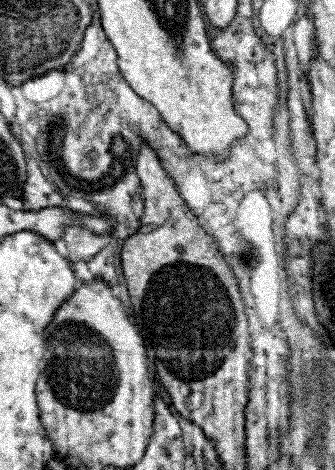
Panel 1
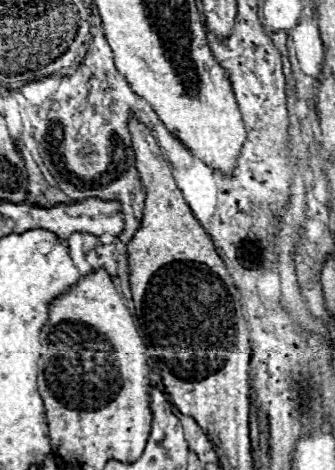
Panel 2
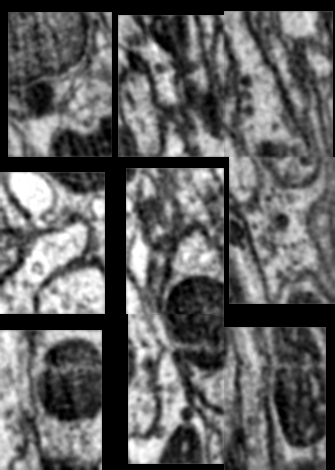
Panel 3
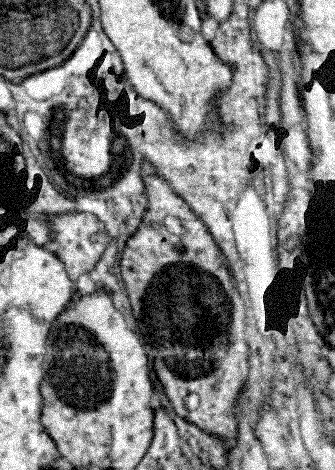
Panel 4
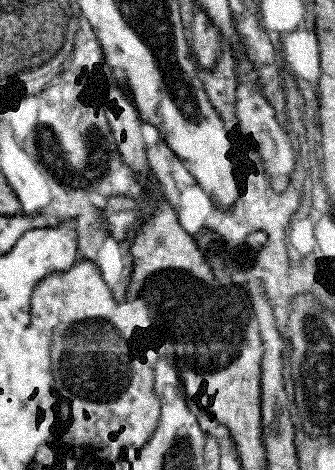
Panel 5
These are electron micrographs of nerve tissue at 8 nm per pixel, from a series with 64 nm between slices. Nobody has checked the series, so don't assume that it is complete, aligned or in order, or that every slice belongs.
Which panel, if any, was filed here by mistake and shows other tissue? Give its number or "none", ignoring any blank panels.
none

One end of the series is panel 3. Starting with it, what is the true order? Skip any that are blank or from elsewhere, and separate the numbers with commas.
3, 5, 2, 1, 4

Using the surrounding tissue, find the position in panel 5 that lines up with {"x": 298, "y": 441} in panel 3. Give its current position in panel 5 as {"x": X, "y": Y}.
{"x": 320, "y": 423}

